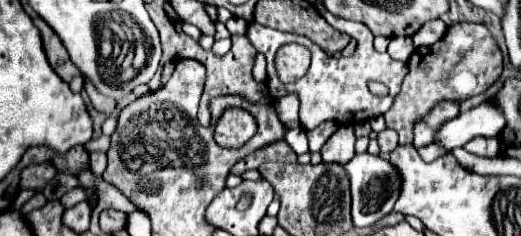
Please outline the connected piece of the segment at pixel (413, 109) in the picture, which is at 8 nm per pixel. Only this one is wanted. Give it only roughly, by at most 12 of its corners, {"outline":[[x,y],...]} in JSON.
{"outline":[[454,23],[410,57],[386,125],[412,145],[440,101],[466,101],[502,73],[486,25]]}

